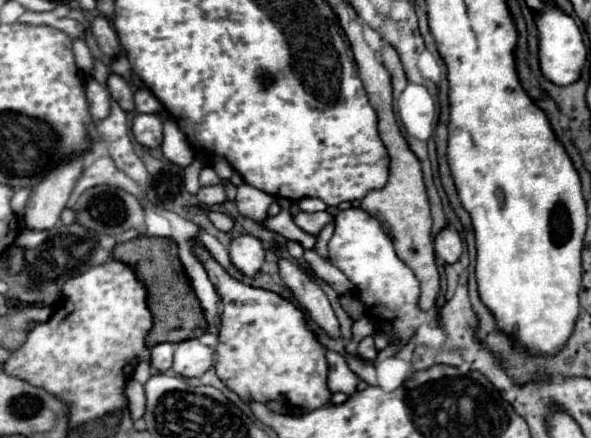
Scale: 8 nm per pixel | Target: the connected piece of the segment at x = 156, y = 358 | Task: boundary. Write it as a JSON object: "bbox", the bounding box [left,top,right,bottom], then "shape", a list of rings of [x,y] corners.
{"bbox":[150,344,176,372],"shape":[[[156,344],[150,350],[150,364],[158,370],[158,372],[166,372],[172,366],[172,356],[174,356],[174,348],[176,344]]]}

